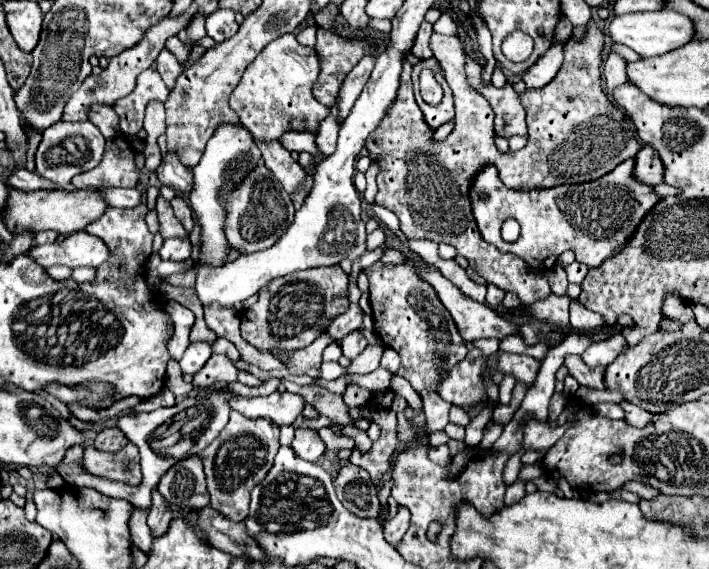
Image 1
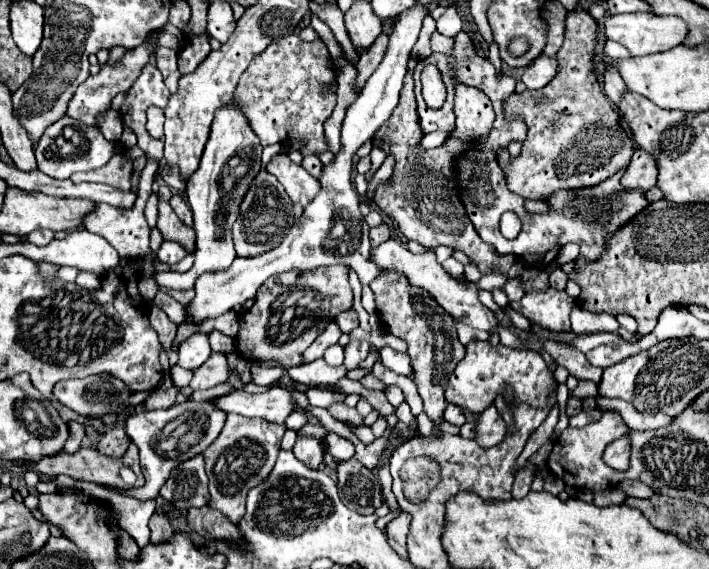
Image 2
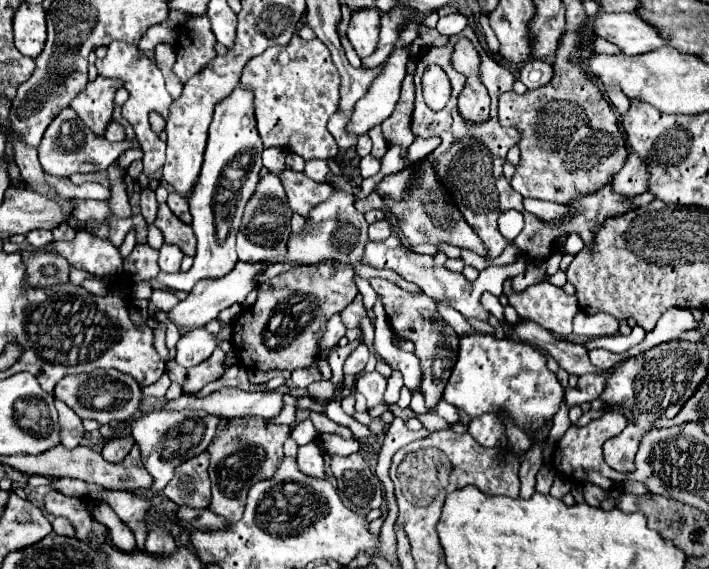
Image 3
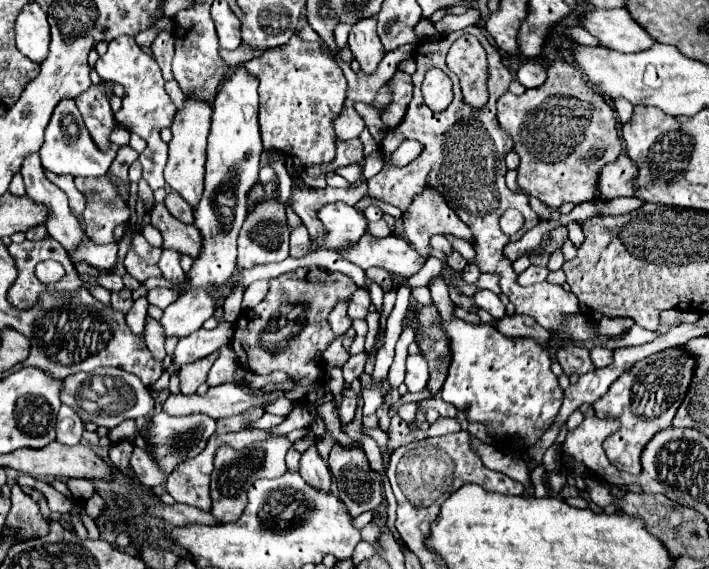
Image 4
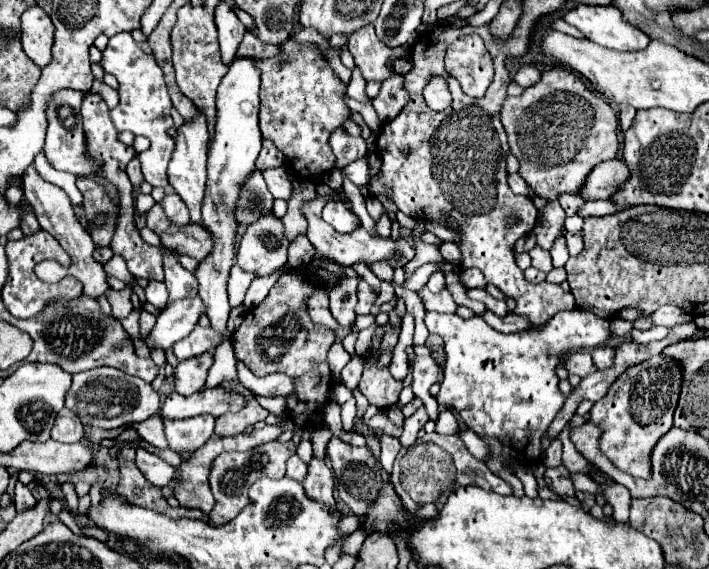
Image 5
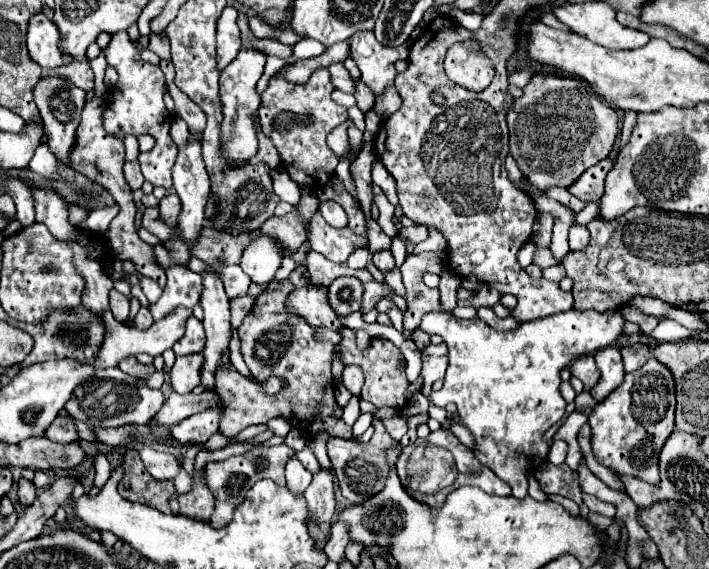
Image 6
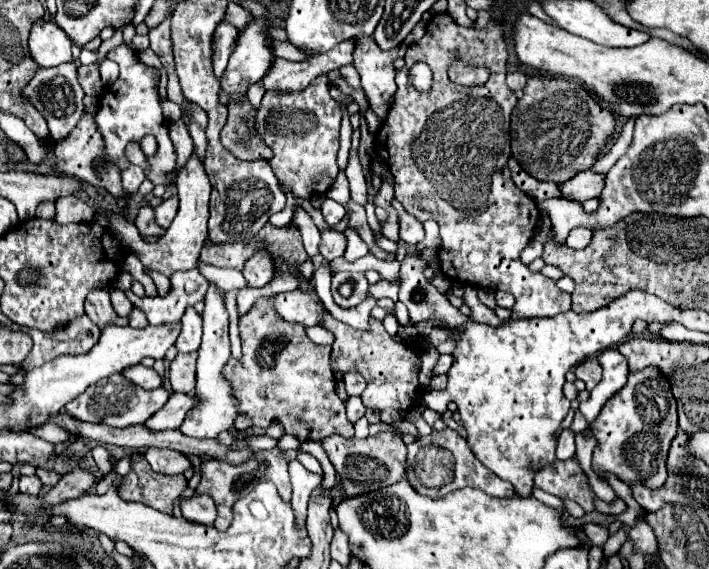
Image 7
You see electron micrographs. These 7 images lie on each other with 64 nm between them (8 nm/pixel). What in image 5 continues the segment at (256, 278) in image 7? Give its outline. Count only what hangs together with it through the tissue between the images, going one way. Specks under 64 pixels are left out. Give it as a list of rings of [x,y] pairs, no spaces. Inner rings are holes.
[[[268,212],[268,216],[260,216],[244,230],[236,264],[258,276],[268,276],[288,262],[288,244],[282,220]]]

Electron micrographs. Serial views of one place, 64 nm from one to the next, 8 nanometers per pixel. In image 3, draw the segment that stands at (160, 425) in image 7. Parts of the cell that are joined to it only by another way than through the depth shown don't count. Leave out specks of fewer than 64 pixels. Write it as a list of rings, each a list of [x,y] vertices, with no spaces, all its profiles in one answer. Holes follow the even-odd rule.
[[[222,388],[204,398],[182,394],[176,400],[170,400],[166,410],[204,410],[220,418],[234,416],[262,416],[266,420],[276,418],[282,412],[282,392],[244,392],[238,388]]]

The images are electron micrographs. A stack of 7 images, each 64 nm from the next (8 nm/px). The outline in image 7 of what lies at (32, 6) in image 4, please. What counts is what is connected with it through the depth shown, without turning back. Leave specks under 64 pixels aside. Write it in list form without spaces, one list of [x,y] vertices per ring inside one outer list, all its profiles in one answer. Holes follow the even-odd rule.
[[[36,20],[30,30],[30,56],[42,68],[72,62],[72,44],[68,36],[50,20]]]

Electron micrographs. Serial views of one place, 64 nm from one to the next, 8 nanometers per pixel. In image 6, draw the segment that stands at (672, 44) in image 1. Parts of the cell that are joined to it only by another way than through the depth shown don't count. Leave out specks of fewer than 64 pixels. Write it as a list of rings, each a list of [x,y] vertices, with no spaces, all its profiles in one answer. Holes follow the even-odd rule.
[[[584,2],[584,4],[564,4],[564,6],[558,6],[554,8],[554,14],[556,18],[566,24],[572,32],[604,46],[604,48],[610,48],[610,50],[634,50],[634,48],[642,48],[648,44],[650,36],[640,32],[640,30],[632,30],[632,28],[626,28],[622,26],[618,20],[616,20],[616,10],[612,10],[612,6],[608,6],[606,2]]]

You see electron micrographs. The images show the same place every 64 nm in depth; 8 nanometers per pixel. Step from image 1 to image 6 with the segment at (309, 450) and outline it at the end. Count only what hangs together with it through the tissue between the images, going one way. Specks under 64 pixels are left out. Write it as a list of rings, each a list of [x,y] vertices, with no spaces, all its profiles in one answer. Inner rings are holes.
[[[320,468],[314,476],[310,486],[304,490],[304,496],[308,500],[308,508],[312,516],[318,518],[318,524],[312,524],[312,536],[324,546],[330,536],[330,524],[336,514],[336,498],[334,498],[334,486],[332,486],[332,472],[326,468]]]

